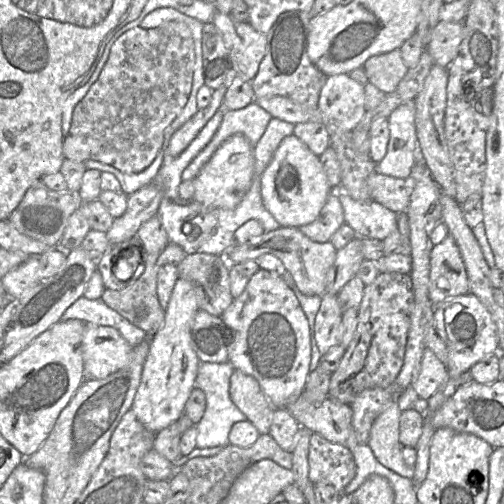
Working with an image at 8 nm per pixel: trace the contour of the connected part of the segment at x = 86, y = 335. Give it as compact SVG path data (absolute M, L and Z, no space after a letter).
M86 324L82 339L85 380L105 378L123 368L132 348L115 328Z

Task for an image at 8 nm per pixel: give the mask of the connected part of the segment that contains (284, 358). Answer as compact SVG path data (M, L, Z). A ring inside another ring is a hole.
M259 269L250 278L242 294L233 300L220 318L231 331L231 342L228 347L229 363L234 369L254 377L274 408L286 408L303 393L310 373L309 322L294 291L280 275Z

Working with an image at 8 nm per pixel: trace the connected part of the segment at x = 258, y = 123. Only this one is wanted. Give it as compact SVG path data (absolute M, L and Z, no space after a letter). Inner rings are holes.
M255 101L242 109L226 111L210 142L190 162L189 167L182 172L182 182L193 180L221 144L235 134L244 135L250 144L255 147L271 118L272 116Z

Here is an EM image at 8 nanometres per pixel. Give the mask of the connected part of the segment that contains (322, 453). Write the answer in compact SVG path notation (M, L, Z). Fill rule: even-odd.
M311 433L308 453L309 480L329 483L339 493L356 475L356 463L349 448Z

